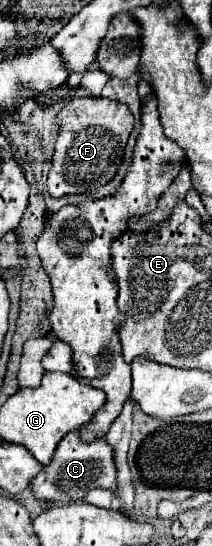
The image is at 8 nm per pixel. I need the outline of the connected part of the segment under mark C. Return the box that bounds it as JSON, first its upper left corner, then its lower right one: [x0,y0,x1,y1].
[31,430,115,504]

